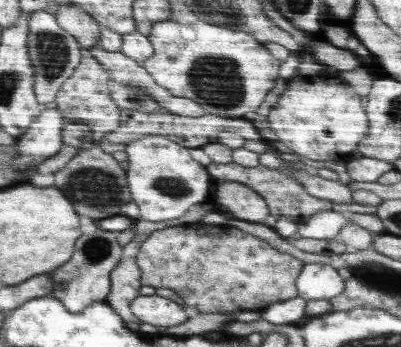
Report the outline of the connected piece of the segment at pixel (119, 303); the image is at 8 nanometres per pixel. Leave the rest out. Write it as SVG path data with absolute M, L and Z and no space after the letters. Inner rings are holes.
M140 219L135 221L133 223L135 235L127 245L122 247L120 263L111 270L111 291L105 298L105 302L116 310L127 323L142 323L130 308L132 300L140 297L139 290L142 287L139 281L141 272L136 265L138 249L153 231L167 229L167 227L173 227L173 223L171 221L151 223Z

